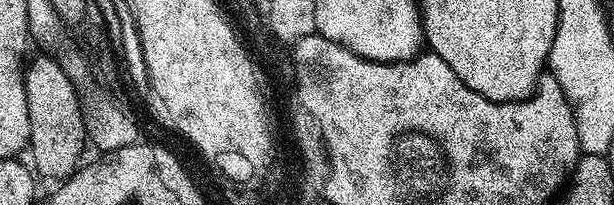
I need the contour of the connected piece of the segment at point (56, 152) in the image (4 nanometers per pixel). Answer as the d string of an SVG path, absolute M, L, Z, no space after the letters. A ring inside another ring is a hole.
M35 60L32 64L30 61L23 77L29 102L30 163L40 177L52 176L55 182L62 182L79 171L84 159L83 147L89 144L85 104L75 93L76 81L67 75L66 67L59 64L51 60Z

